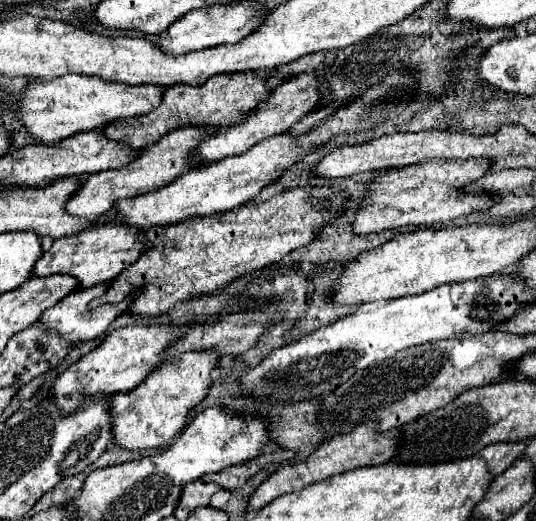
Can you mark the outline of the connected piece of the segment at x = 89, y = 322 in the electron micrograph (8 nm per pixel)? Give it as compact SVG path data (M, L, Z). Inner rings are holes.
M96 284L92 288L80 288L80 290L72 292L70 296L66 296L64 300L60 300L56 306L48 308L40 316L40 324L46 326L46 328L50 328L50 330L56 330L62 338L66 338L72 344L78 344L78 342L84 342L84 340L94 340L94 338L102 336L106 332L106 328L110 326L110 322L114 318L118 318L120 314L124 314L130 308L130 304L132 304L132 300L126 298L126 300L122 300L118 304L102 304L102 306L96 306L96 308L90 310L88 304L92 300L104 296L106 290L108 290L108 284Z

